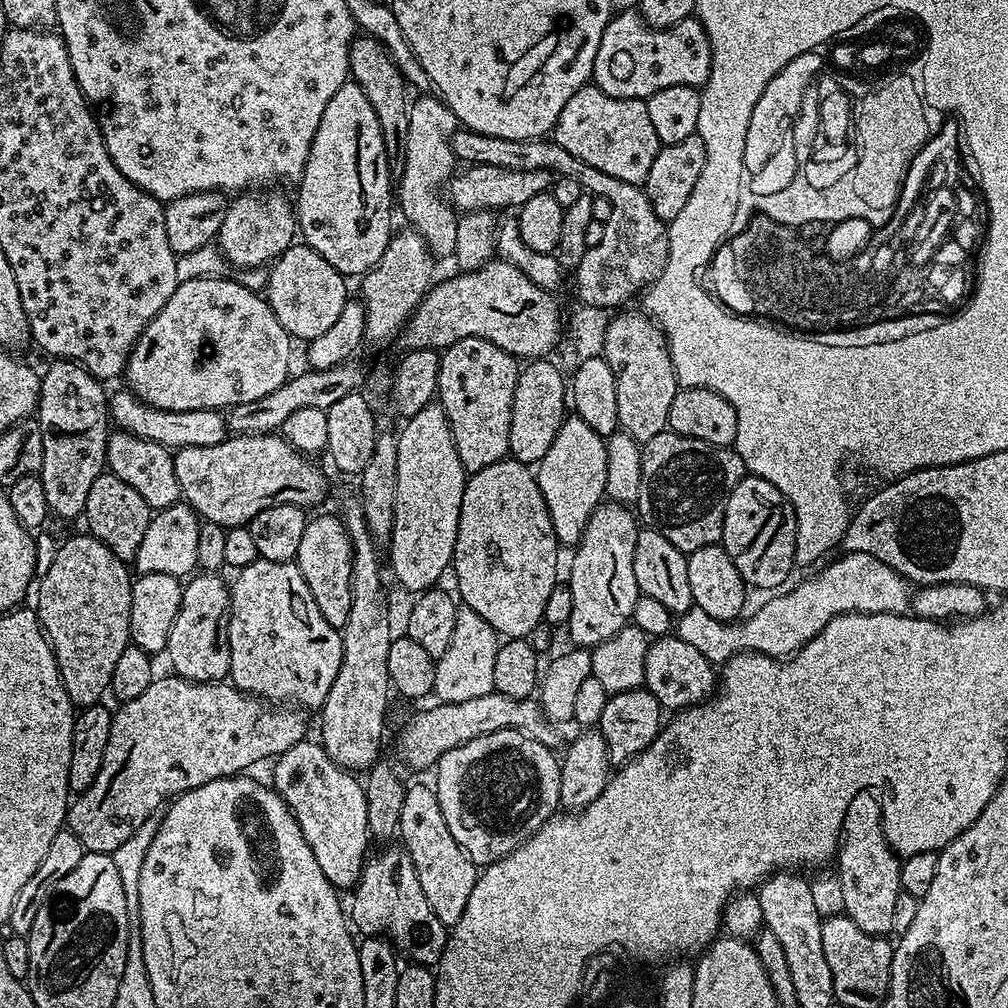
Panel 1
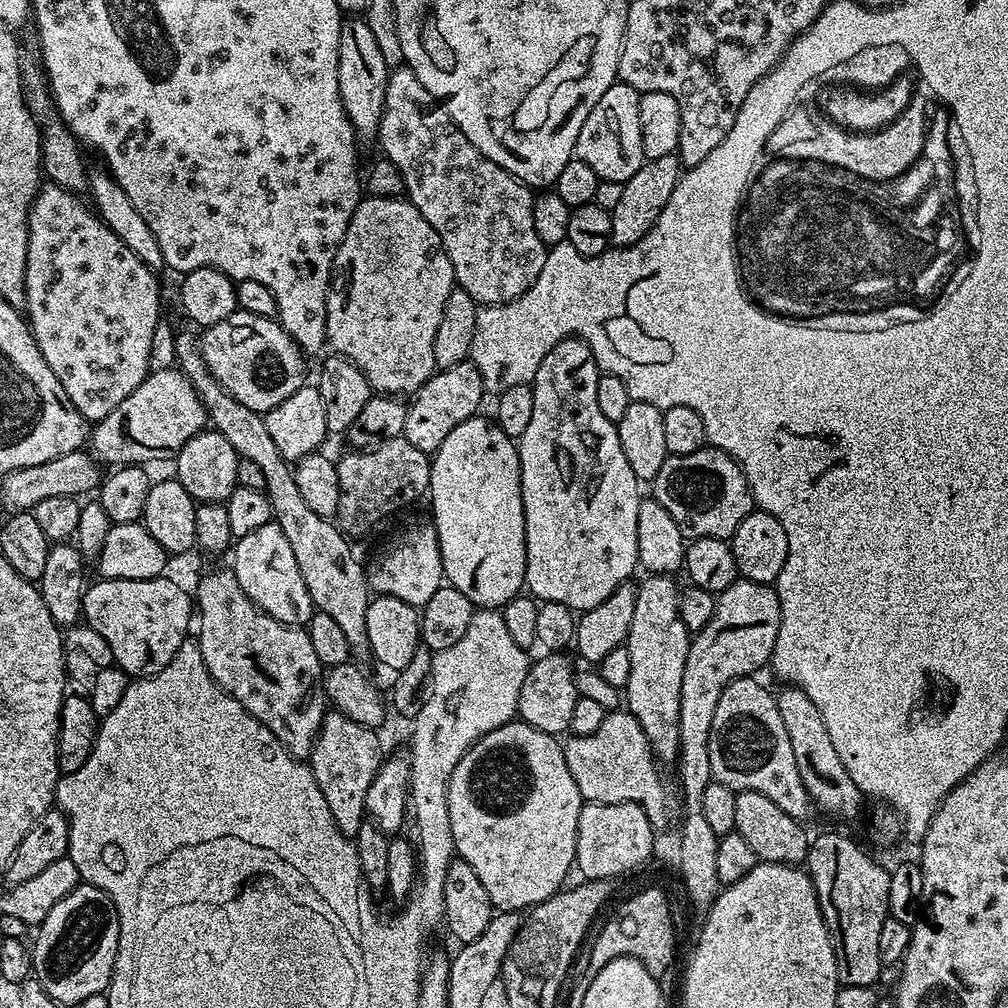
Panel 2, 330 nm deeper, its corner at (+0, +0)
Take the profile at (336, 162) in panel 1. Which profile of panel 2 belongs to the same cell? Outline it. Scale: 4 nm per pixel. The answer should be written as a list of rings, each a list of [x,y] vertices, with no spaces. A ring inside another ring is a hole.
[[[345,19],[340,25],[338,90],[342,106],[357,137],[375,137],[379,133],[389,71],[389,66],[383,62],[382,54],[378,51],[378,42],[374,38],[374,33],[370,31],[367,19]]]

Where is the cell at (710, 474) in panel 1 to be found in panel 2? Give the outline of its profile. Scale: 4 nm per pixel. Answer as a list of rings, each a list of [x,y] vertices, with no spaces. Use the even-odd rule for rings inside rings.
[[[705,446],[694,450],[694,454],[667,456],[662,470],[650,482],[651,499],[666,506],[670,518],[678,522],[678,530],[686,538],[718,538],[731,541],[742,518],[754,511],[752,491],[736,465],[736,460],[720,448]]]

